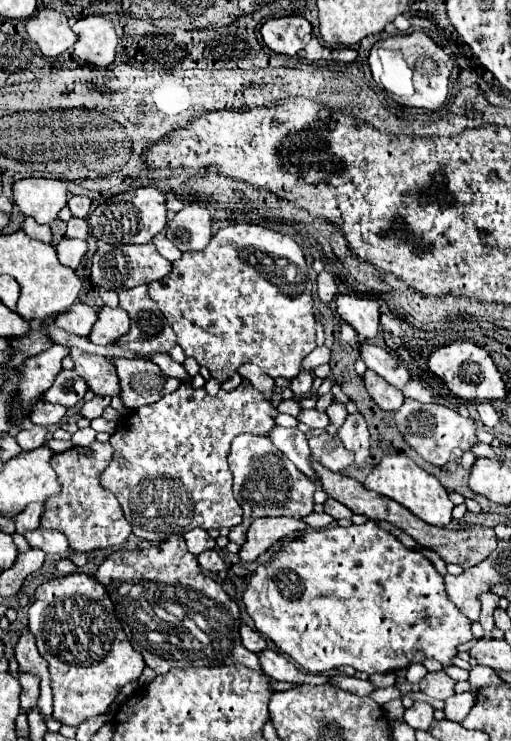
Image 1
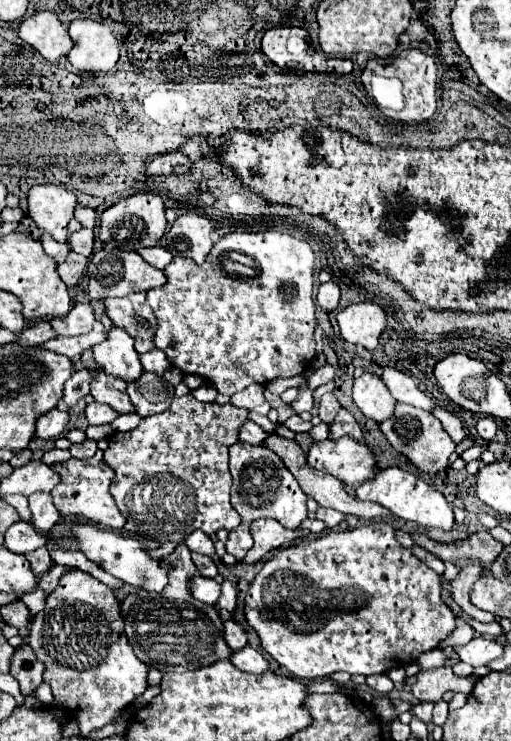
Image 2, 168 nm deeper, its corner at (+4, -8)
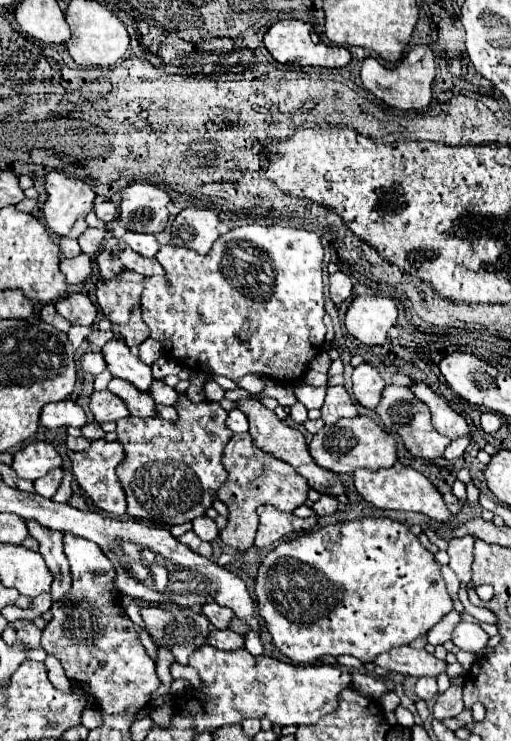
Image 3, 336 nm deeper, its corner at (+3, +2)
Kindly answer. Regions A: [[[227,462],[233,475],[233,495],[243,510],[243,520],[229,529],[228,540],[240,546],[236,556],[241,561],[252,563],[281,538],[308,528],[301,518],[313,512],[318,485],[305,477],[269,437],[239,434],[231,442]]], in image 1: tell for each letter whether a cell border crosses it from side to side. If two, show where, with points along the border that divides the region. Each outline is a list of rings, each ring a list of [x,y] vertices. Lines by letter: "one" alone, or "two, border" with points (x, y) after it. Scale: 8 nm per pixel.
A: two, border (300, 519), (288, 516), (258, 517), (247, 528), (244, 533), (244, 541), (240, 546)

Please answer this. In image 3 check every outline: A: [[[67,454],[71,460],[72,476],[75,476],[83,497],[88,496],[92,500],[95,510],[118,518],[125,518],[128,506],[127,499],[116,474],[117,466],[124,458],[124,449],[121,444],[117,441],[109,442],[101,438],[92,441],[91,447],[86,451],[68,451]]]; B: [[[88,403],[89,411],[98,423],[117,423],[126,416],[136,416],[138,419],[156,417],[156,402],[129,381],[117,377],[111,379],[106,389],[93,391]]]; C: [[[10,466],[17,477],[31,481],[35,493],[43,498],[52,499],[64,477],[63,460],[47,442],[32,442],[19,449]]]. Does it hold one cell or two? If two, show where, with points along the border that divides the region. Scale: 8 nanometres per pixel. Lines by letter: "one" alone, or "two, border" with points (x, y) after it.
A: one
B: two, border (106, 389), (114, 393), (123, 402), (130, 415)
C: two, border (61, 467), (53, 468), (32, 482)

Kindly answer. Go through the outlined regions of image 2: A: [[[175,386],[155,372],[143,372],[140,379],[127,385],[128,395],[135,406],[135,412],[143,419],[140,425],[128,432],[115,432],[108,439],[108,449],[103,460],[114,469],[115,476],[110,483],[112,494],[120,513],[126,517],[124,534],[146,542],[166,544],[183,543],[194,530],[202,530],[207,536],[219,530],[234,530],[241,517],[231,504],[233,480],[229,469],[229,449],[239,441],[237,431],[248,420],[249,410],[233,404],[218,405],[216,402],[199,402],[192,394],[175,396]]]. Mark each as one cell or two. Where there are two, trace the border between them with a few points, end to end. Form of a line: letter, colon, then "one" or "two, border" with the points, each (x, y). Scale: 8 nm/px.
A: two, border (174, 395), (166, 409), (143, 418)

